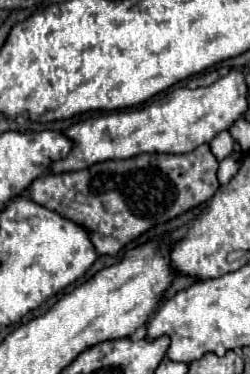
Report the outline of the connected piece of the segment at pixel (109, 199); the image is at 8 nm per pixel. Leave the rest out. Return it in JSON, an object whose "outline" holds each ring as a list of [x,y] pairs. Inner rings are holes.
{"outline":[[[199,145],[191,153],[185,155],[155,155],[155,153],[141,153],[131,159],[115,159],[95,163],[81,171],[67,171],[67,173],[49,173],[33,181],[29,187],[29,197],[51,211],[83,225],[91,231],[91,241],[101,255],[115,255],[123,245],[137,239],[141,233],[151,229],[157,223],[165,223],[203,201],[209,201],[213,193],[219,189],[217,181],[217,167],[219,161],[213,157],[209,145]]]}

